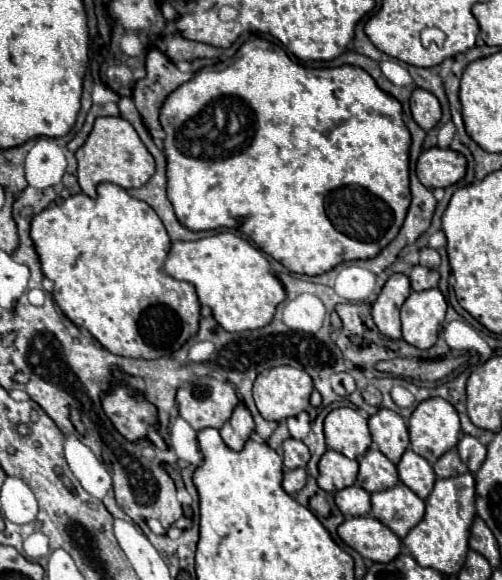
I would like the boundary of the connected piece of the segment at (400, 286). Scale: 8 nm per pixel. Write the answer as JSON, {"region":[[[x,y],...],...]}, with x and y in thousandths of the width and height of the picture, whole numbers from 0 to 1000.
{"region":[[[787,471],[771,481],[755,512],[739,526],[743,529],[743,536],[739,536],[743,553],[767,581],[799,584],[795,533],[799,533],[803,519],[815,512],[815,505],[819,505],[815,478],[807,478],[803,471]]]}

